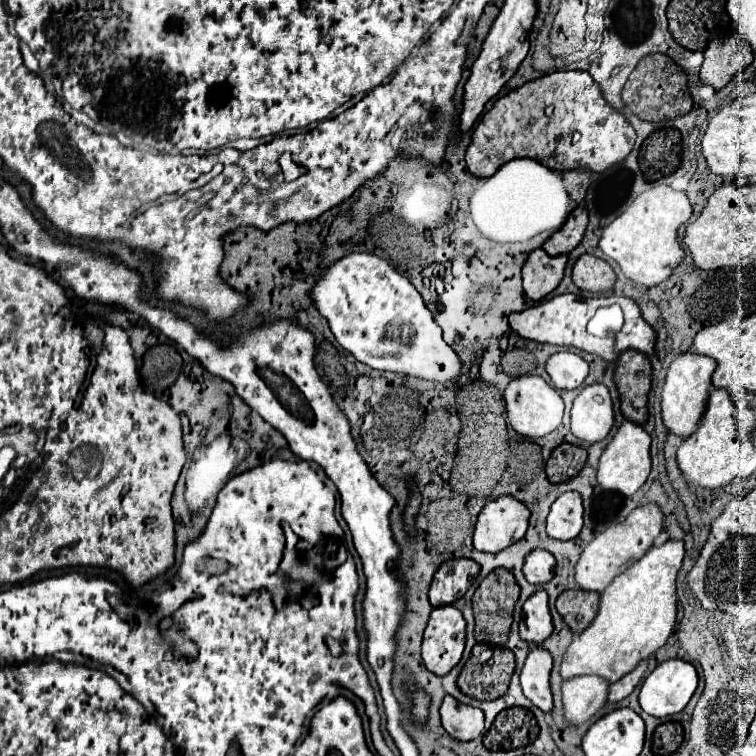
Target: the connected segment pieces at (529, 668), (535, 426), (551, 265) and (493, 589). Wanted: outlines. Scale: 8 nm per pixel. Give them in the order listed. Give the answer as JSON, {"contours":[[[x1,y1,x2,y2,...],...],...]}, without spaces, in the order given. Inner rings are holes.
{"contours":[[[535,645,527,655,525,667,521,671,521,687,525,697,545,713,553,713,553,693,551,693,551,669,553,659,549,651]],[[539,375,511,379,511,383,505,387,503,399,505,399,509,425,523,437,533,437,533,439,535,437,545,437,545,435,549,435,551,431,555,431,561,425,561,419,563,419,563,399,559,397,557,389,551,387]],[[535,249,523,267,523,289,529,299,541,301,557,289,565,275,567,255,551,257,543,249]],[[507,569,491,571,483,583,477,587,473,595,473,611,475,611,475,639,479,643,487,641,491,645,505,645,509,637,509,627,513,623,513,609,519,599,521,587,517,585,515,577]]]}

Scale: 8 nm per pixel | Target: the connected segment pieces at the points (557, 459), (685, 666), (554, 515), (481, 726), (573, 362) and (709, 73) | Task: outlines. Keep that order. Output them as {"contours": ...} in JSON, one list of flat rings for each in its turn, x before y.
{"contours":[[[561,443,547,461,547,477,551,483,569,481,583,469,585,461,587,461,585,449,571,443]],[[683,659,663,661,641,687,641,709,653,717,669,717,681,713,693,697,697,683,699,677,691,663]],[[577,491,557,497,547,517,547,535,559,541,575,539,583,529,583,499]],[[445,695,443,699,441,721,445,731,457,741,471,741,485,731,485,713,477,707,455,701,451,695]],[[559,351,549,357,547,373,557,389,577,389,585,381,589,365,583,357,571,351]],[[731,35,727,39,713,39,705,51,705,61,701,67,701,81,715,87,715,91,729,85,737,73,749,67,753,61,751,49]]]}

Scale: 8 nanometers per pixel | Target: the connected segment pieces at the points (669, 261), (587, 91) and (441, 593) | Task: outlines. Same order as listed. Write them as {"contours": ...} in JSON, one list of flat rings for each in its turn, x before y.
{"contours":[[[667,185,641,193,633,205,619,215,609,227,605,227,599,247,601,251,621,265,621,271,635,283,653,287,663,283,685,259,685,249,679,245,677,231,689,221,693,207,685,193,679,193]],[[555,71,499,97,471,133,465,161,475,177,489,177,503,163,517,157,531,157,557,171,589,167,595,173,603,173,625,161,635,137,625,117,605,103,599,85,589,73]],[[449,559,445,561,431,583,431,591,429,591,429,601,433,603,433,607,441,607,441,605,449,605,453,601,457,601,459,597,465,595,465,591,471,587,473,579,479,575,481,567,479,563,471,561,471,559]]]}

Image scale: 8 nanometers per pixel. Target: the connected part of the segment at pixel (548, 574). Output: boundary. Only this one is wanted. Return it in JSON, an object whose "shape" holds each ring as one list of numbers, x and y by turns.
{"shape":[[543,549,531,551,525,557,525,567,523,567,525,579,533,585,549,583,553,579,553,573,555,573,555,563,557,561,549,551,543,551]]}

